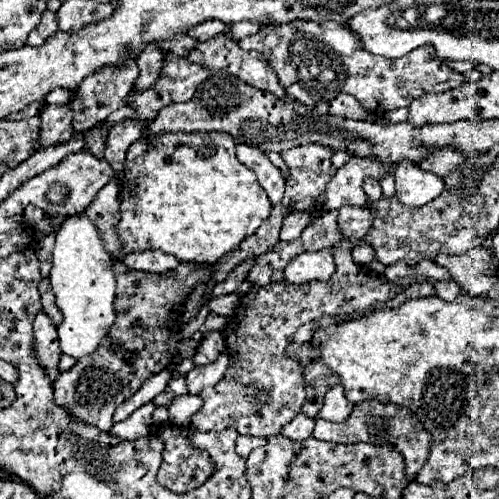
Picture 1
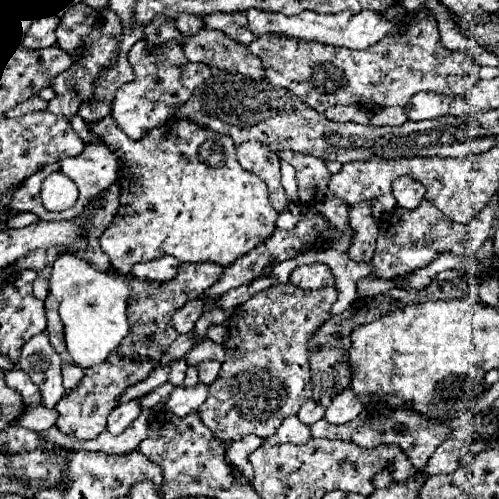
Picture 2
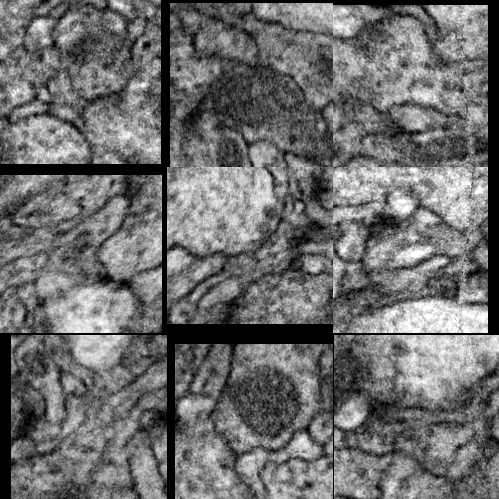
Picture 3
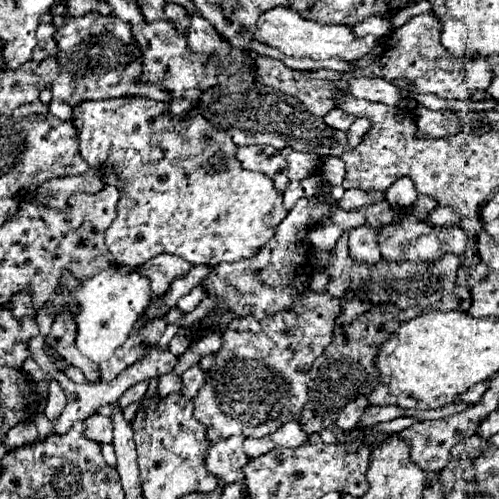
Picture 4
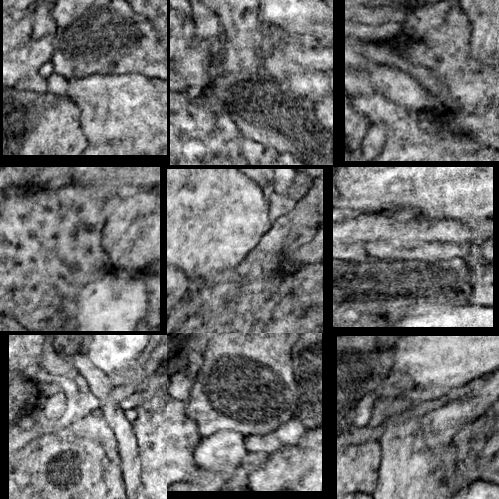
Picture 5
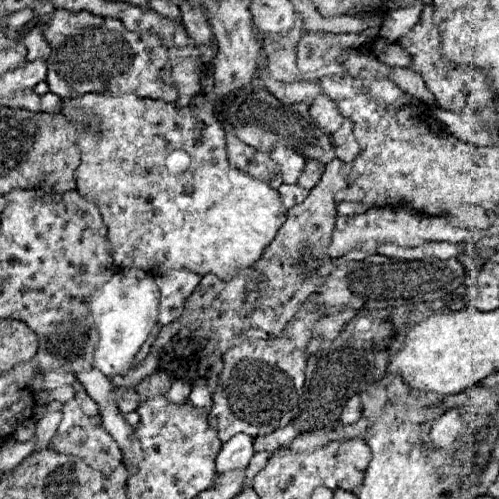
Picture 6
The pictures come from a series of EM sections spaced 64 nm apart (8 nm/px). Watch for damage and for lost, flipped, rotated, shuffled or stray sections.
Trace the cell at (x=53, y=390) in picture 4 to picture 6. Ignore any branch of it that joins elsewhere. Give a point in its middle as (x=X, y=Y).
(x=46, y=431)

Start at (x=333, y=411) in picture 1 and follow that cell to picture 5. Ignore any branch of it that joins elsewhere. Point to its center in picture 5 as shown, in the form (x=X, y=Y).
(x=366, y=408)

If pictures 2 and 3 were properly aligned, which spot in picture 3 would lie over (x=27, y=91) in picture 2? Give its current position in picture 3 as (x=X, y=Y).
(x=28, y=93)

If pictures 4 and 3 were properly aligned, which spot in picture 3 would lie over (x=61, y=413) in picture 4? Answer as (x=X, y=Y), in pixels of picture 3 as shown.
(x=61, y=428)

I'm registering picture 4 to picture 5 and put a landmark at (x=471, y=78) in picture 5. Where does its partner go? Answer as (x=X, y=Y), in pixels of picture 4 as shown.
(x=442, y=76)

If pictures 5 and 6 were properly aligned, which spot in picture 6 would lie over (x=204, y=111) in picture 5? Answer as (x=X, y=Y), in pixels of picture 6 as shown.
(x=191, y=121)

